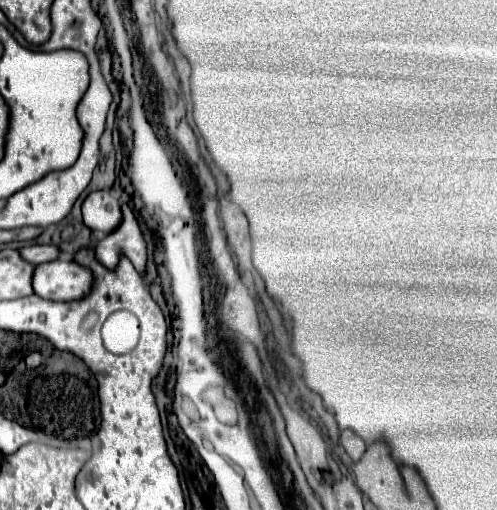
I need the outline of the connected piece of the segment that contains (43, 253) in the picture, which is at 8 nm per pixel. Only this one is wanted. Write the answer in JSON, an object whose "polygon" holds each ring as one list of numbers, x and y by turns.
{"polygon":[[24,246,20,248,20,254,32,264,42,264,56,260,60,256,60,250,56,246]]}

